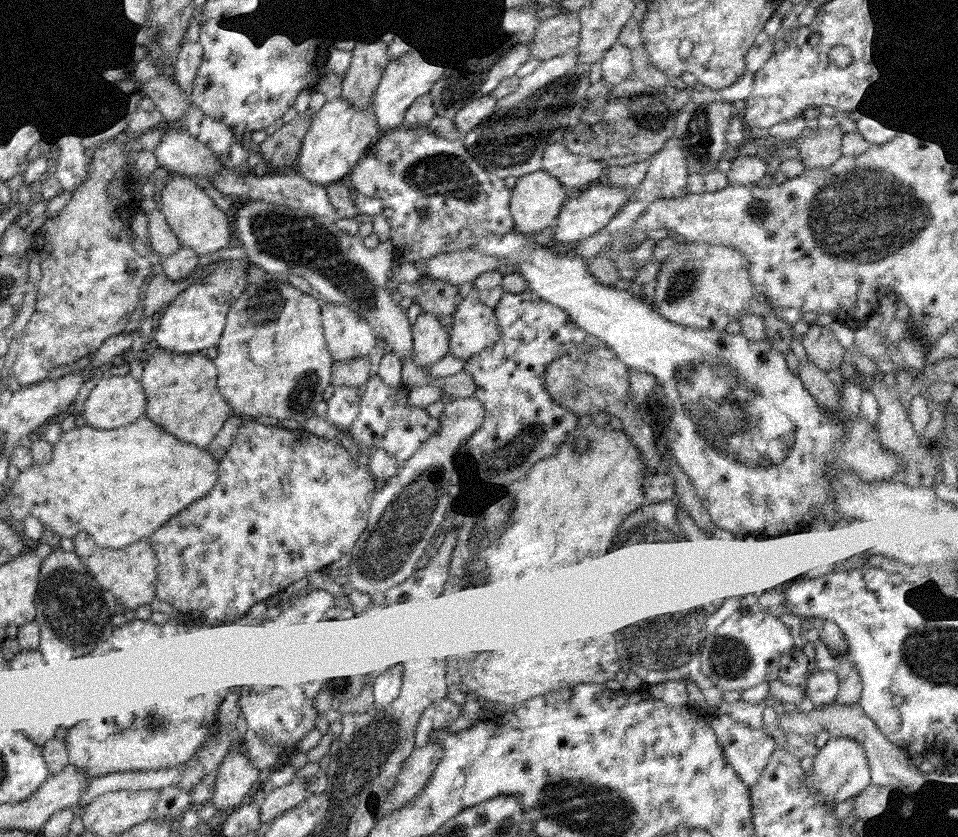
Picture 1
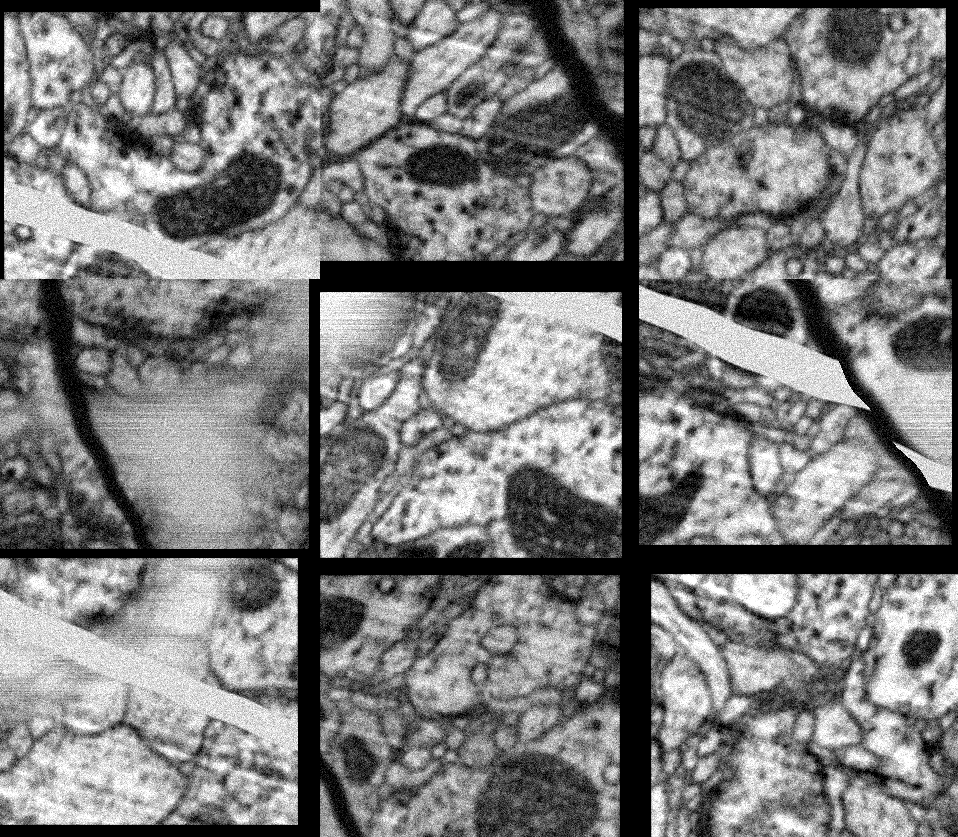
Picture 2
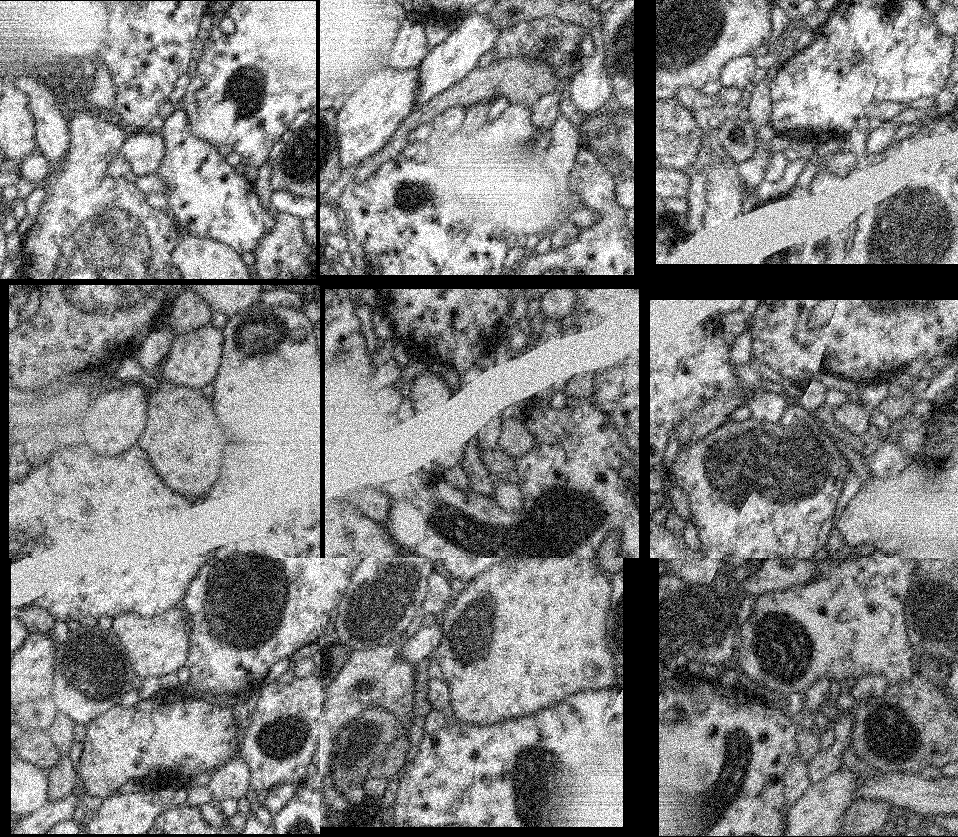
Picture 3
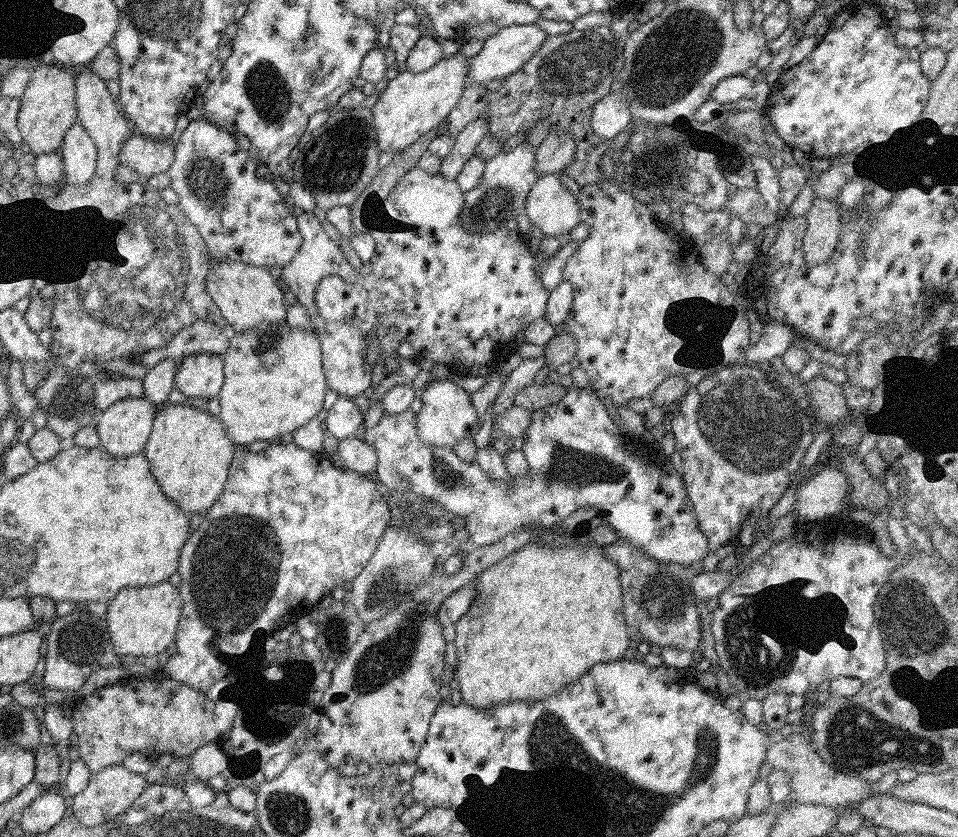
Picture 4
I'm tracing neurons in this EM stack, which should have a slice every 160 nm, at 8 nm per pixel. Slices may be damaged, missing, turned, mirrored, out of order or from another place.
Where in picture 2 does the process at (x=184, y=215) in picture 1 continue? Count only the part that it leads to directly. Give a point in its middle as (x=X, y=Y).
(x=881, y=823)

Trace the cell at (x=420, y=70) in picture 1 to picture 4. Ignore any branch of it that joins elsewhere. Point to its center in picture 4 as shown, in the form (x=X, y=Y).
(x=504, y=54)

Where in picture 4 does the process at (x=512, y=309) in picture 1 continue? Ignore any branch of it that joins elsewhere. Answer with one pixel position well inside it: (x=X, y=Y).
(x=577, y=459)

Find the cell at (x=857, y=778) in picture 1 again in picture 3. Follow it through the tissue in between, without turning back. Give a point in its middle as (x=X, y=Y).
(x=814, y=821)

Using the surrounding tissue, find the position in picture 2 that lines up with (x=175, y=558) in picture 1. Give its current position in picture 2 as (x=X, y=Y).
(x=803, y=51)

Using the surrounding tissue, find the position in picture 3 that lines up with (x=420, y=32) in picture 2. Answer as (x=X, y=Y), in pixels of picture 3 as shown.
(x=399, y=56)

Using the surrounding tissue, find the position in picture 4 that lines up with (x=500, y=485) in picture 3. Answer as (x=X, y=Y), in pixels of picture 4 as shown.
(x=492, y=442)

